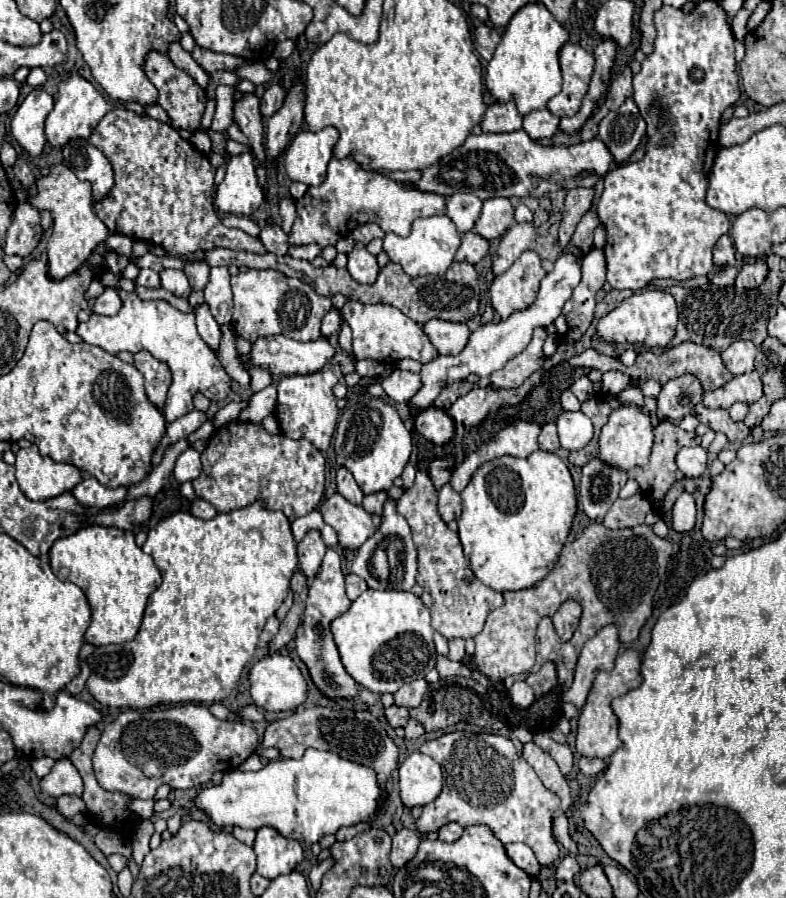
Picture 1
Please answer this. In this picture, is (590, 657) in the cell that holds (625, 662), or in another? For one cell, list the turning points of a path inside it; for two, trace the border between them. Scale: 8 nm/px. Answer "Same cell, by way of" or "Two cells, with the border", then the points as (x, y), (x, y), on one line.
Two cells, with the border (580, 710), (582, 710), (588, 698), (596, 675), (603, 670), (611, 671), (614, 668), (616, 657), (619, 655)

